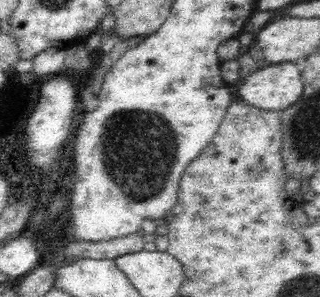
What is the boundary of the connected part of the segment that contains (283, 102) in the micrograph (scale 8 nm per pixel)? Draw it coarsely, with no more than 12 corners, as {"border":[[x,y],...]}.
{"border":[[301,63],[269,64],[236,98],[282,111],[304,91]]}

